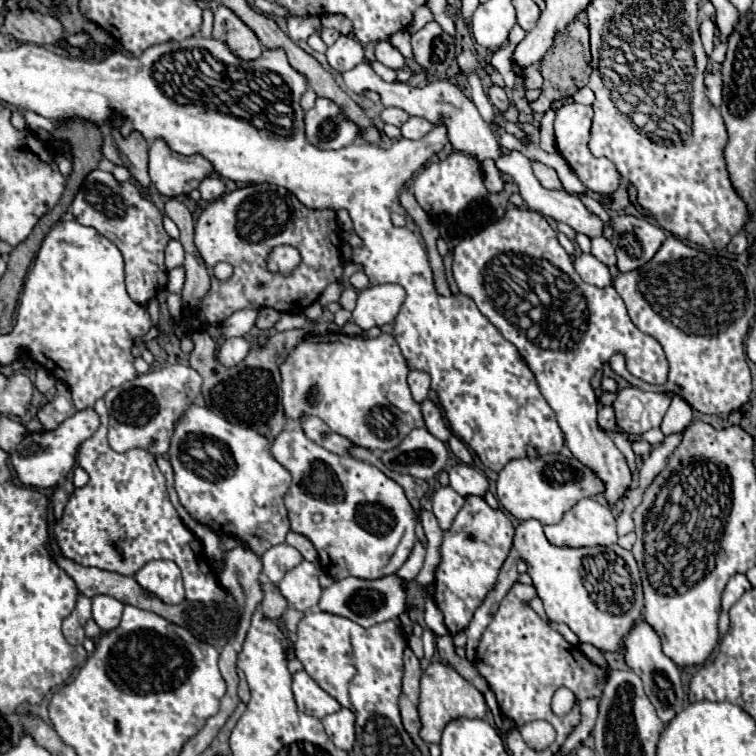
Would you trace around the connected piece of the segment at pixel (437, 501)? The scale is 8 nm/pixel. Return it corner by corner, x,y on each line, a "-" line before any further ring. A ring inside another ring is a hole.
446,486
440,488
434,498
432,498
432,512
438,518
438,524
442,530
448,530
454,516
458,514
458,510
464,504
464,496
458,496
458,492
454,492
454,488

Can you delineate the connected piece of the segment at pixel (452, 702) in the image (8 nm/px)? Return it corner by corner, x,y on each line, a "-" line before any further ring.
432,662
420,680
420,720
422,720
422,730
420,736
426,742
440,742
440,734
444,730
444,726
450,720
456,718
484,718
486,716
486,702
484,696
468,682
464,680
452,666
442,664
442,662

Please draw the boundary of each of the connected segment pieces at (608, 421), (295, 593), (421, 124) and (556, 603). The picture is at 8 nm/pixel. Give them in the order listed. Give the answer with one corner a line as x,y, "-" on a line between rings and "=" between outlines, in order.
602,406
598,410
598,428
606,430
606,432
610,432
614,428
614,410
612,408
=
302,560
296,568
286,572
278,588
292,608
304,612
318,604
322,594
322,588
318,584
318,574
320,566
308,560
=
412,116
412,118
408,118
408,122
400,130
402,130
404,138
408,138
408,140
420,140
420,138
424,138
432,130
432,124
428,120
=
524,520
515,529
514,546
512,546
506,560
524,560
528,564
528,574
534,580
536,594
542,598
546,614
552,622
564,622
570,626
570,630
578,636
580,642
594,644
602,652
618,652
622,650
622,638
630,632
634,622
640,618
640,612
644,607
642,582
632,582
633,592
640,588
640,594
636,594
636,600
624,616
614,616
610,612
602,612
592,602
586,586
584,586
584,570
582,560
586,556
594,556
601,553
601,547
558,547
552,546
544,532
542,524
538,520

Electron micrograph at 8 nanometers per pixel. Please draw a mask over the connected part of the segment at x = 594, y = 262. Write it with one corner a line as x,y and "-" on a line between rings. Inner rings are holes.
578,252
574,256
574,268
586,284
592,284
592,286
598,286
598,288
606,288
606,286
612,284
612,276
610,276
606,264
602,264
592,254

